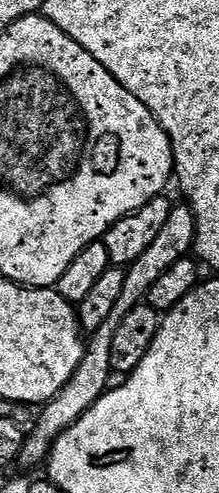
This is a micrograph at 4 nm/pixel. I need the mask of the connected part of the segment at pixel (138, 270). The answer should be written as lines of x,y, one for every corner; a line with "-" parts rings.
174,205
167,221
163,224
163,230
159,232
159,237
155,237
147,253
143,253
143,257
139,257
139,261
135,261
125,271
123,294
119,296
119,302
115,305
115,310
111,312
111,317
107,317
106,323
88,336
85,356
79,369
75,369
69,384
51,402
40,408
41,416
38,417
33,432
30,430
25,436
25,444
19,460
20,466
37,467
40,463
42,466
48,460
54,441
67,429
71,429
71,425
75,425
75,421
79,421
83,413
92,409
100,401
101,396
110,390
109,375
114,374
111,365
111,341
115,338
115,329
119,329
119,321
123,321
123,317
127,317
131,309
135,309
140,303
148,300
151,285
155,285
155,281
159,281
159,277
163,277
163,273
167,273
167,269
175,265
175,261
186,258
193,251
196,232
195,217
191,208
188,205

